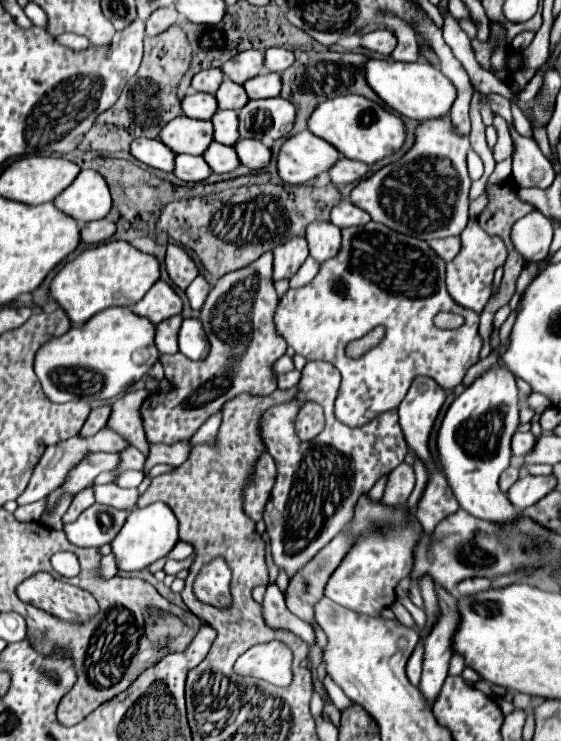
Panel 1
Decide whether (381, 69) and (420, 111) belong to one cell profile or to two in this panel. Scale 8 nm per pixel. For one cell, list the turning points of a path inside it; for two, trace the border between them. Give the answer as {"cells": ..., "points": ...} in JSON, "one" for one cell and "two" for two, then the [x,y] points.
{"cells":"one","points":[[413,102]]}

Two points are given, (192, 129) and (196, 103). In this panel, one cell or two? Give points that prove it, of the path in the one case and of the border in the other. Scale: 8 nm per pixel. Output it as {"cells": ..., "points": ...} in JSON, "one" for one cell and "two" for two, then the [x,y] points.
{"cells":"two","points":[[184,115],[188,116],[189,118],[194,118],[197,120],[211,121]]}

